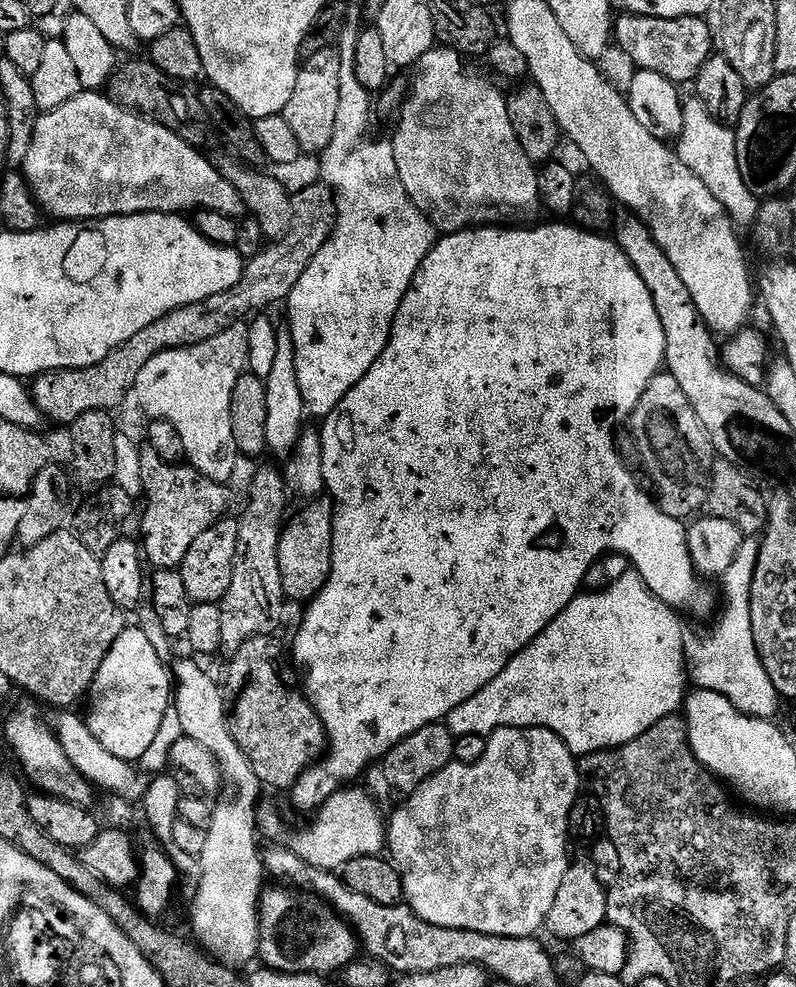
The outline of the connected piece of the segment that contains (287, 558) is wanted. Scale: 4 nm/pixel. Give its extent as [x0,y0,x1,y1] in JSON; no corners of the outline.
[278,498,332,602]

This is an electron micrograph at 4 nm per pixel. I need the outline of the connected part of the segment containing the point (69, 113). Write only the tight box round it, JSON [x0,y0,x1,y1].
[22,91,246,222]

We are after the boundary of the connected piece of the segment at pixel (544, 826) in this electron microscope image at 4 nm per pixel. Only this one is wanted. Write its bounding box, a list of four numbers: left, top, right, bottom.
[386,728,582,938]

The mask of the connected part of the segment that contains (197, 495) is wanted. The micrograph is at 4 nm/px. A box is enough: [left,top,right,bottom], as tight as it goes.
[139,443,232,569]

